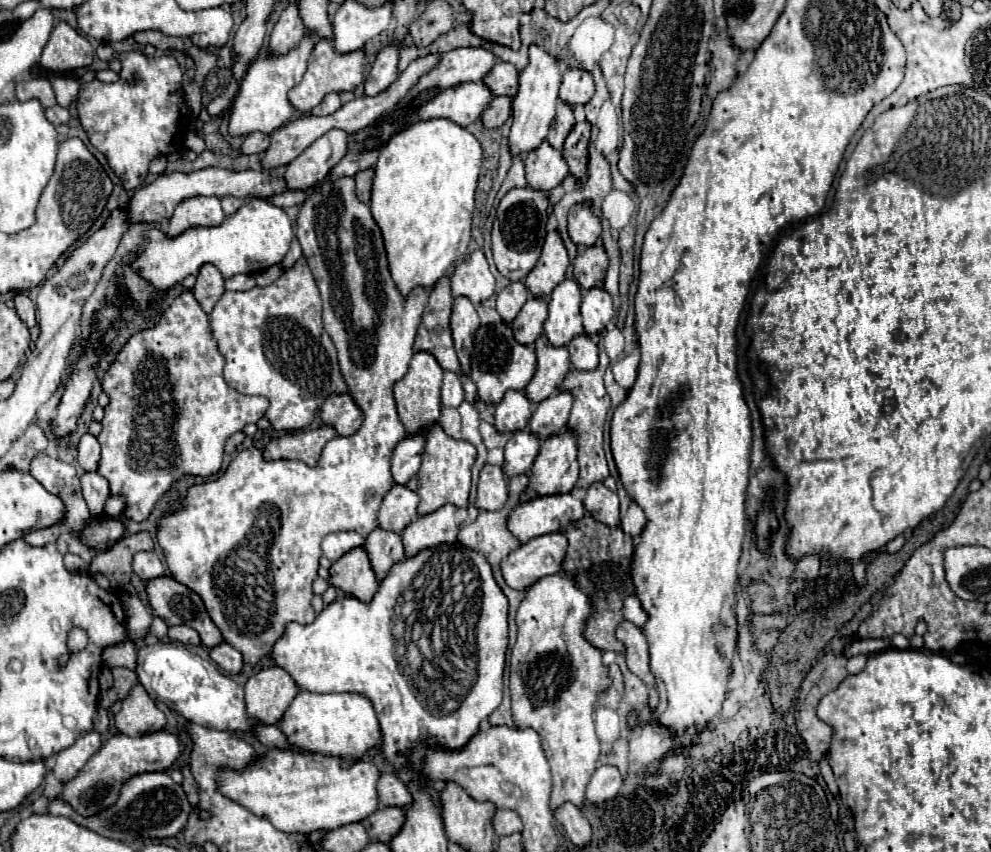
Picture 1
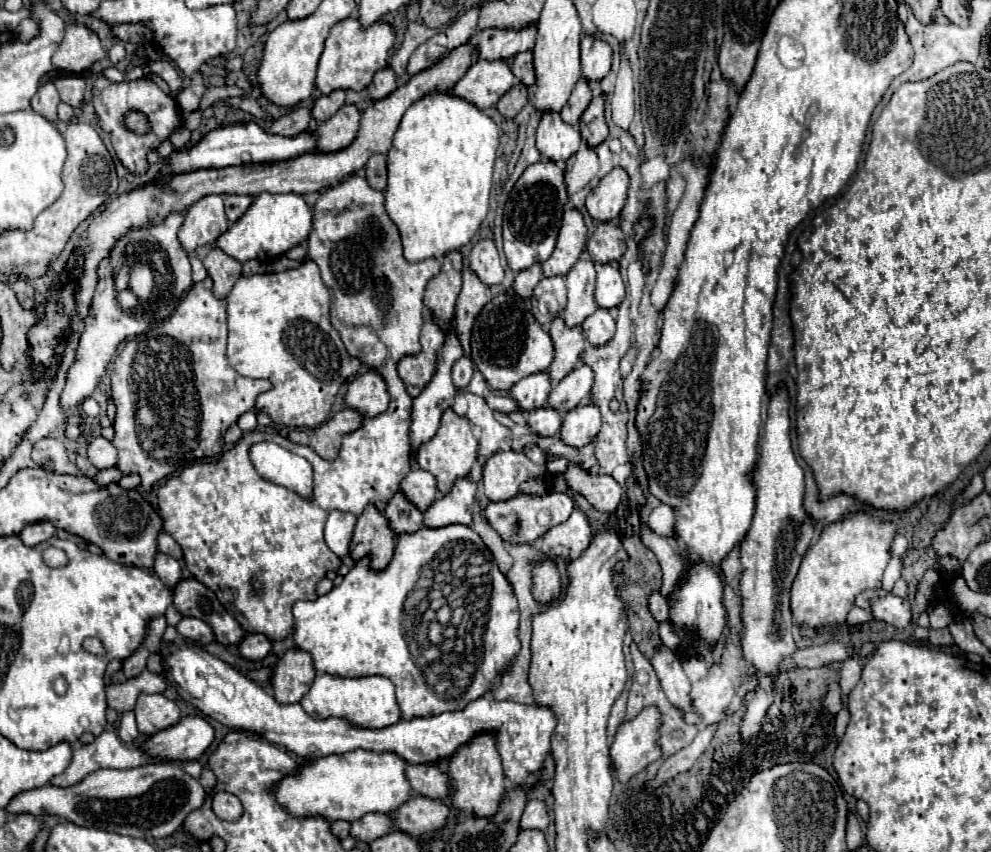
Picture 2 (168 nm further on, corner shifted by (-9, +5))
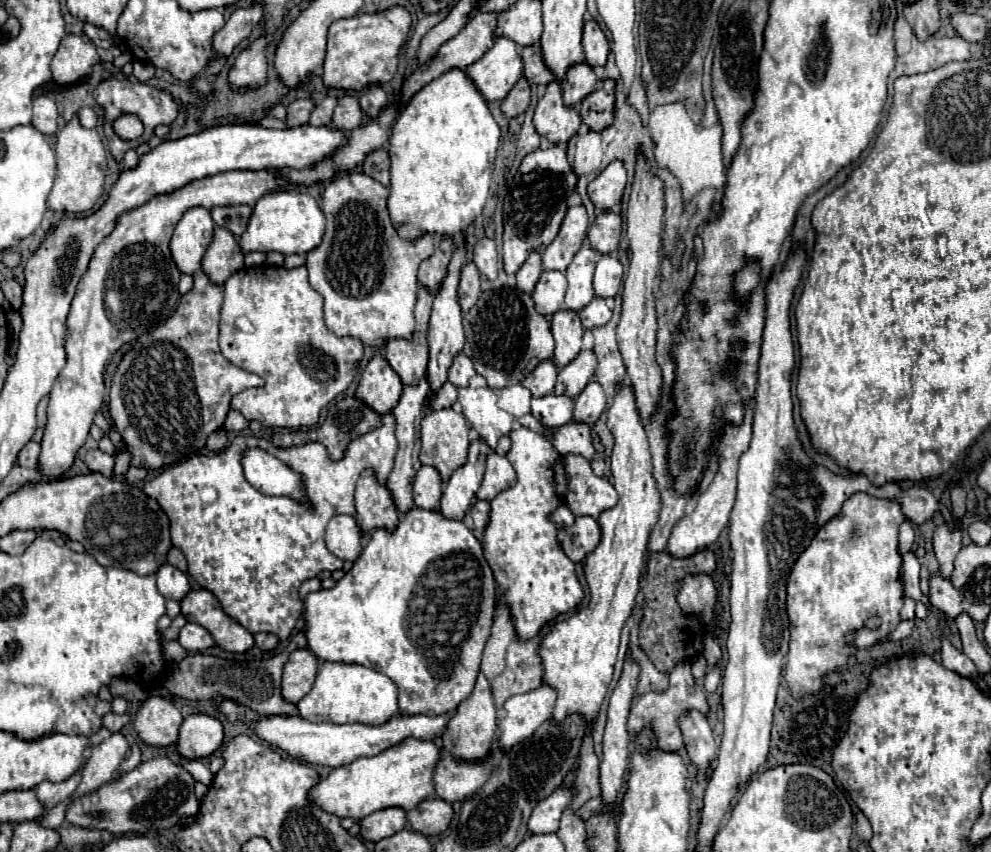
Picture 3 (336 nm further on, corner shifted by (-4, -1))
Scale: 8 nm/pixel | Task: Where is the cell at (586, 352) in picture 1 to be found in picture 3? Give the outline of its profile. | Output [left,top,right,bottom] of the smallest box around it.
[579,296,611,328]

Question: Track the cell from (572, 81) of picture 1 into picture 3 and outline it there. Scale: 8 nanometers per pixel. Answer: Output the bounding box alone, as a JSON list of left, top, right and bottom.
[583,20,609,66]

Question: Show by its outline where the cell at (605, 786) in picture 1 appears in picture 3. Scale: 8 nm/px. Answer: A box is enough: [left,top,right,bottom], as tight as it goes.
[631,664,711,750]

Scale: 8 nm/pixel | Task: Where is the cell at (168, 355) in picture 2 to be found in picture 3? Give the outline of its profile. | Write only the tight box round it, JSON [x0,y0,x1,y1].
[109,270,265,470]

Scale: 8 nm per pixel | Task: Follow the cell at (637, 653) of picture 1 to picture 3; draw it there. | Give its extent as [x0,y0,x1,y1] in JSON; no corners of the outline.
[683,712,717,770]

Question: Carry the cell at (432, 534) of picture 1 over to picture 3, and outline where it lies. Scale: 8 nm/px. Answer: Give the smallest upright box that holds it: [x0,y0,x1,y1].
[441,438,491,516]

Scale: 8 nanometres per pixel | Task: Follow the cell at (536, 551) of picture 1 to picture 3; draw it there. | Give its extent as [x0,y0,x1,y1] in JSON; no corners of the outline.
[559,516,601,562]

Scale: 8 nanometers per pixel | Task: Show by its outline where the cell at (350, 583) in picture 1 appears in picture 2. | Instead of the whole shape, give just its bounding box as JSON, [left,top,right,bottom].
[350,506,396,570]

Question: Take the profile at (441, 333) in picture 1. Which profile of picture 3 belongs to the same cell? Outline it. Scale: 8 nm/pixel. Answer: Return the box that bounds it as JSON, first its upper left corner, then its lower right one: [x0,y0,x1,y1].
[419,236,455,292]

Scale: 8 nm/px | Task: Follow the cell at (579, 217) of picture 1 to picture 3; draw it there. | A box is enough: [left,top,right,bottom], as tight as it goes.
[587,160,627,210]

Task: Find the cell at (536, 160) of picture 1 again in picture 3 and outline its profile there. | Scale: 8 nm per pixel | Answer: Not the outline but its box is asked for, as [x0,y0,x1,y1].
[535,80,581,144]

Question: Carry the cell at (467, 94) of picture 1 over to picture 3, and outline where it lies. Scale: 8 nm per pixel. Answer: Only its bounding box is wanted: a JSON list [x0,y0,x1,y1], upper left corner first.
[467,38,523,102]

